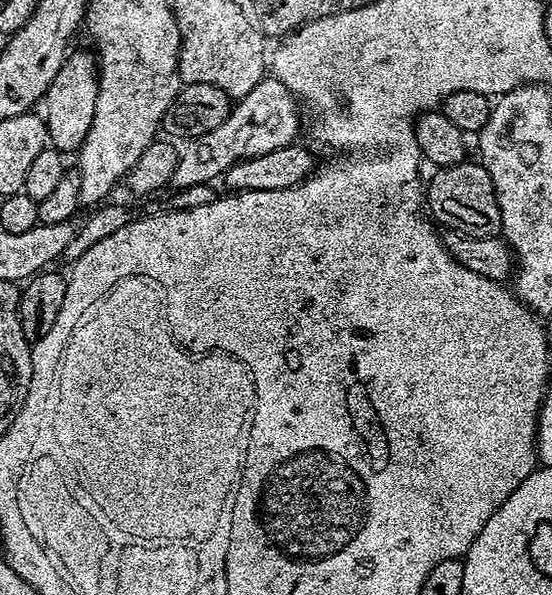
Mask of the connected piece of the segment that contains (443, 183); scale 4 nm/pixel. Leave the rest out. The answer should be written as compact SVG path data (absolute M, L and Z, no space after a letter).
M466 161L459 165L434 170L432 173L433 180L430 183L428 180L427 183L427 207L431 215L433 210L432 218L438 224L441 222L442 228L471 237L501 235L501 214L495 185L491 185L491 177L480 162Z

